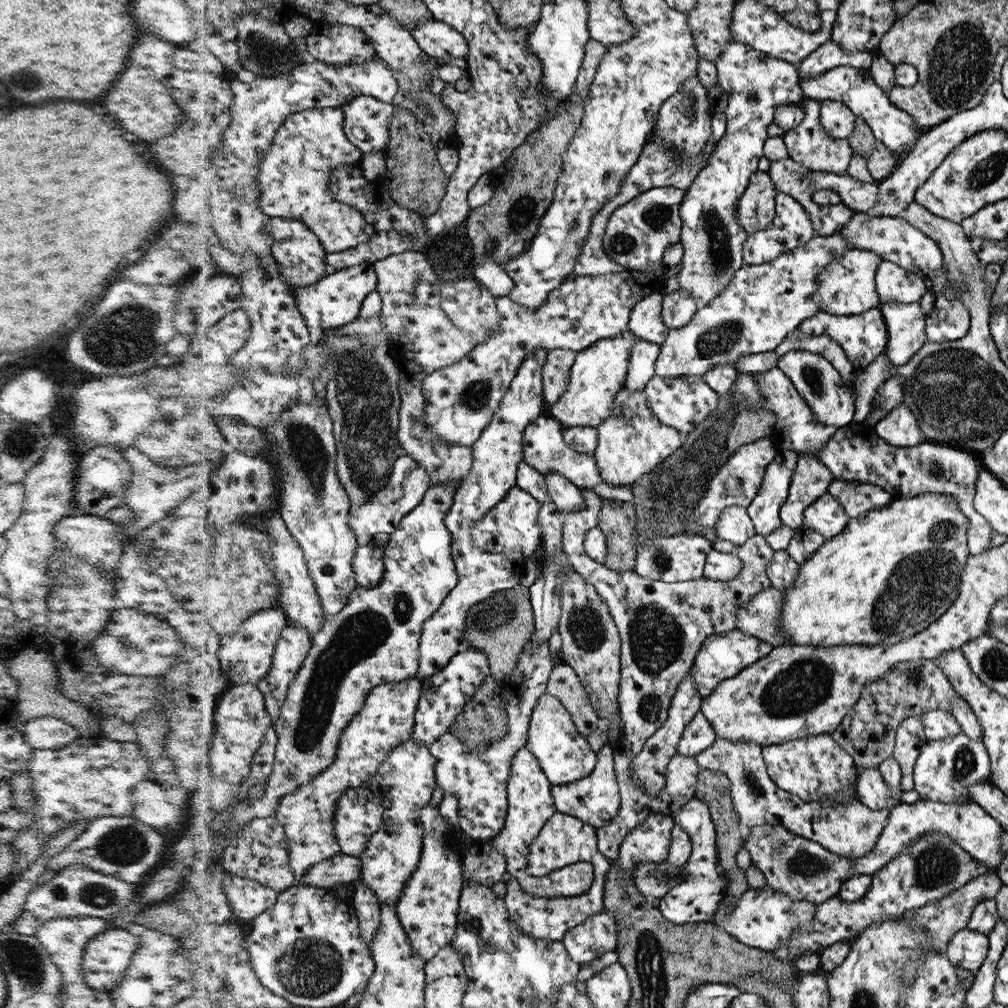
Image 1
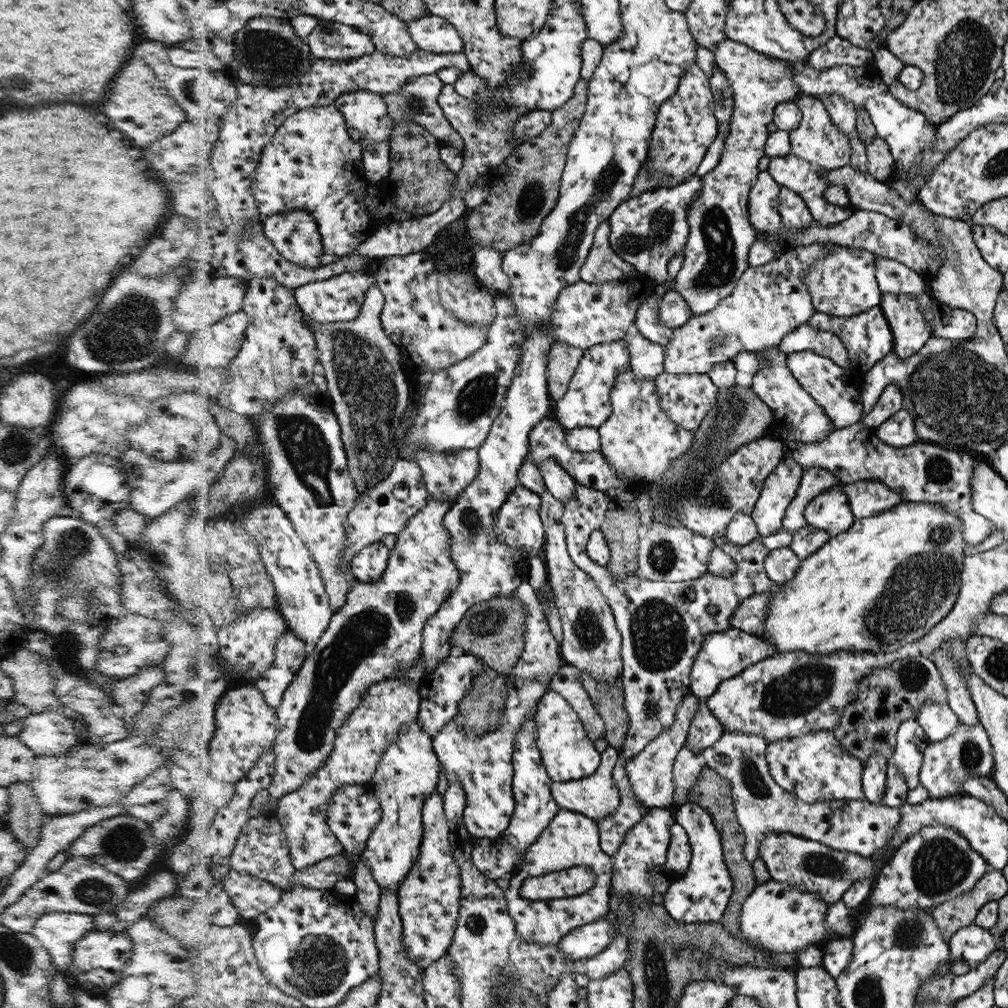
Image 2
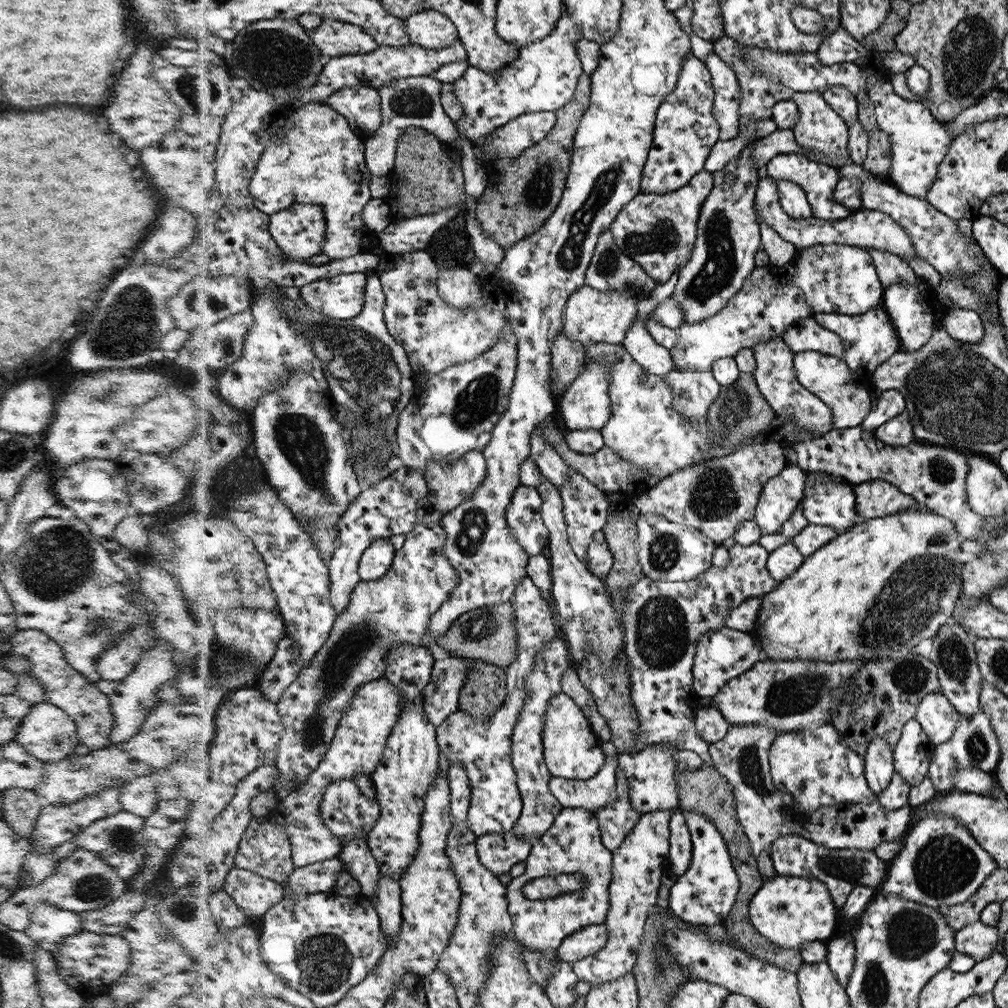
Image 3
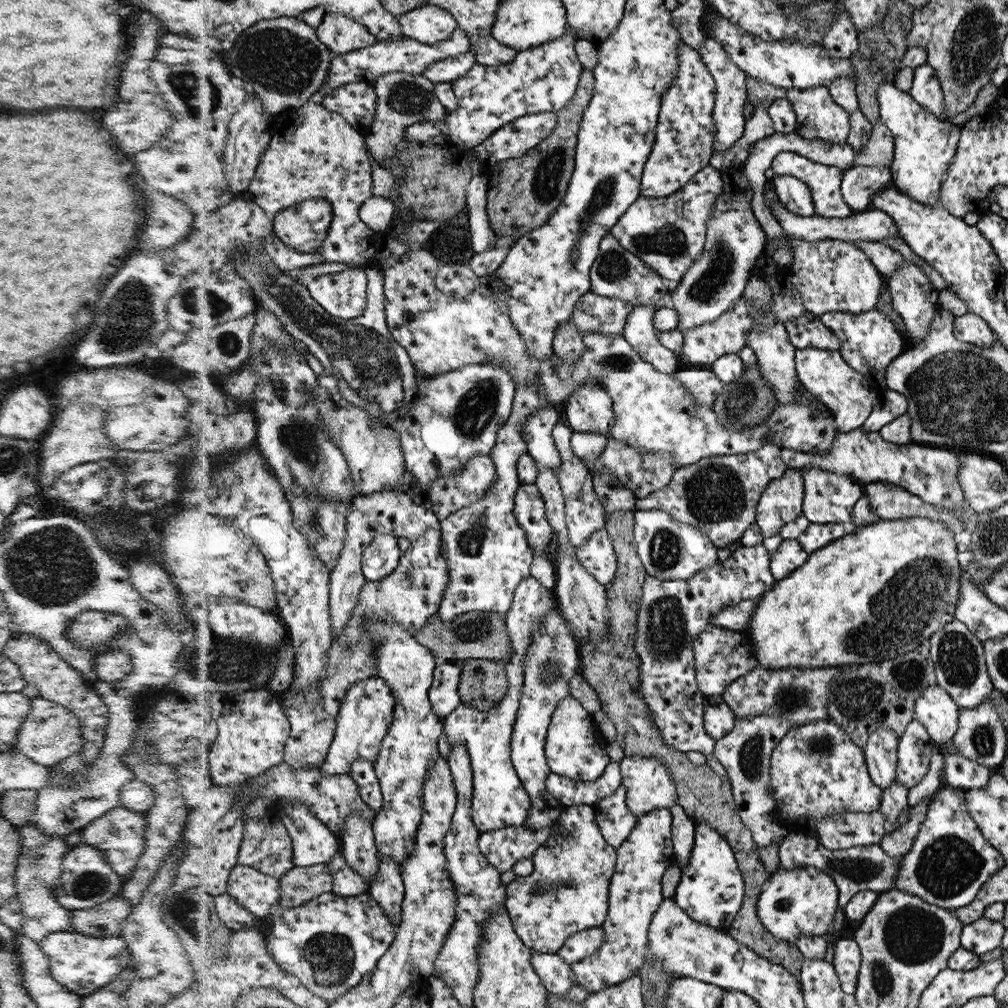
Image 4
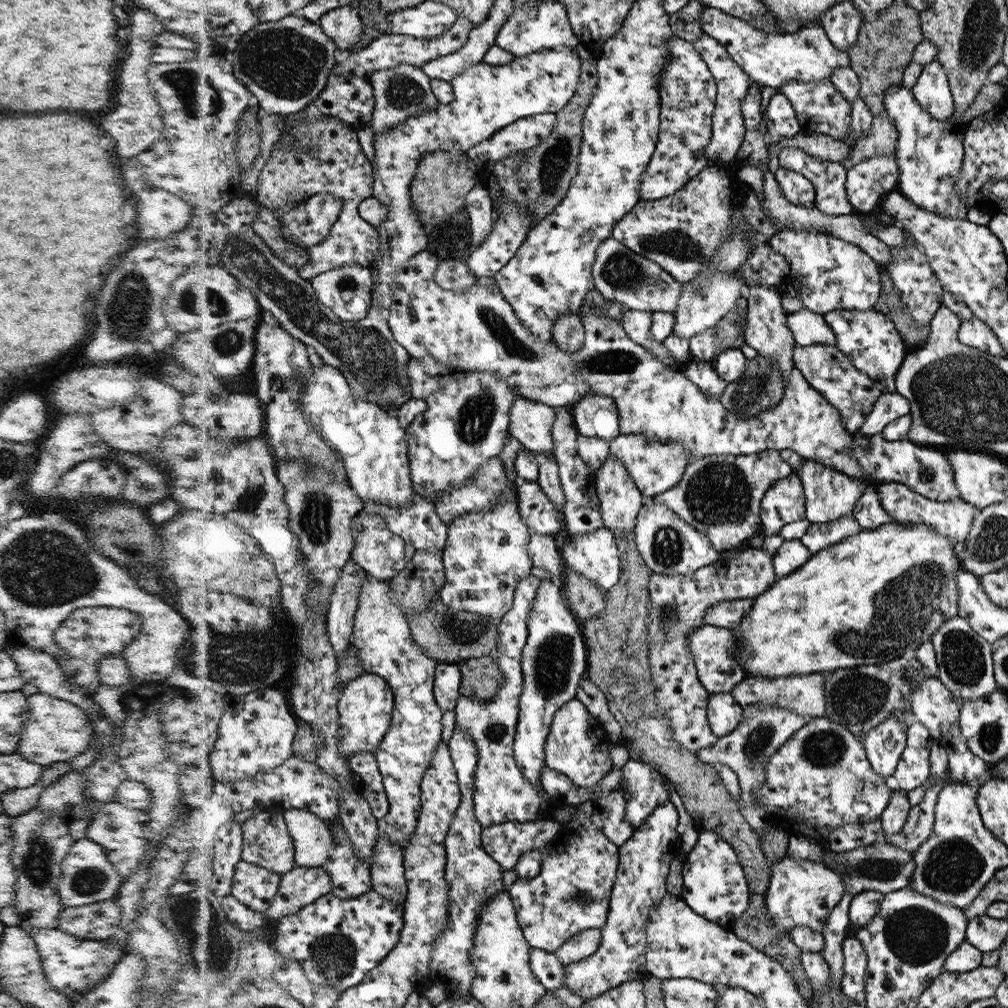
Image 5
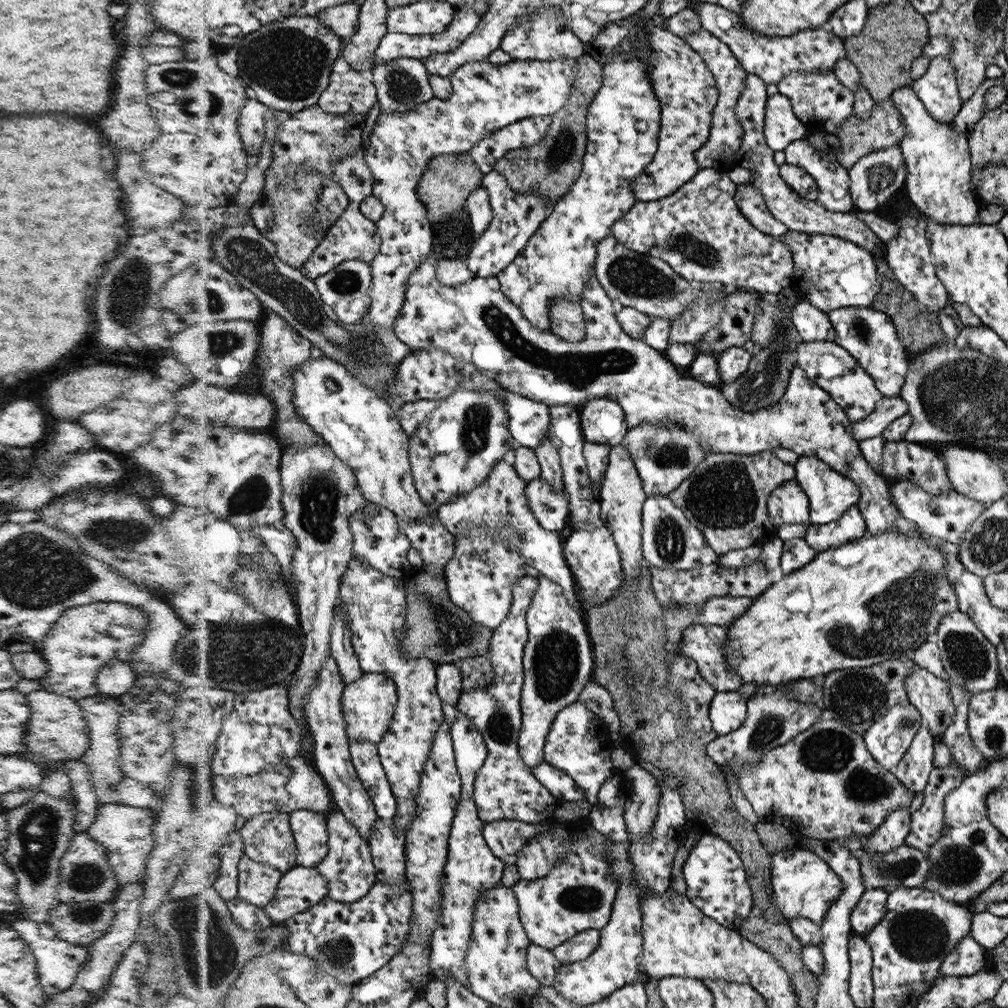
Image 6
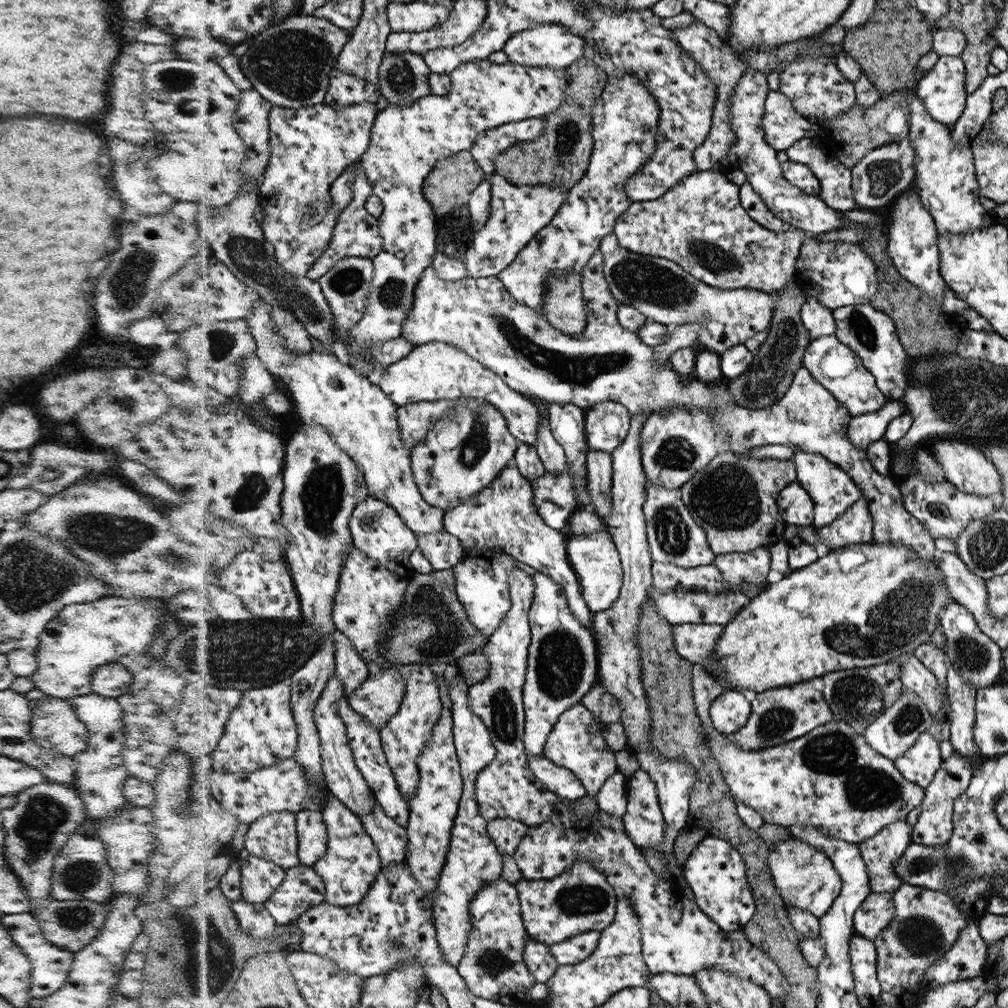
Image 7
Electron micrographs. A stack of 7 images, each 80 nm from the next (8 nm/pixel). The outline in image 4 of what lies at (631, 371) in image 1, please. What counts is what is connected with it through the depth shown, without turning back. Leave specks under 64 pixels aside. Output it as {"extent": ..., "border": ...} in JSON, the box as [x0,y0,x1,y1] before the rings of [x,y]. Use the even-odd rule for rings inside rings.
{"extent":[623,306,678,374],"border":[[[656,306],[633,308],[623,336],[646,362],[654,366],[654,369],[660,373],[673,374],[678,370],[678,354],[668,350],[657,337],[657,332],[653,328],[653,315],[656,310]]]}

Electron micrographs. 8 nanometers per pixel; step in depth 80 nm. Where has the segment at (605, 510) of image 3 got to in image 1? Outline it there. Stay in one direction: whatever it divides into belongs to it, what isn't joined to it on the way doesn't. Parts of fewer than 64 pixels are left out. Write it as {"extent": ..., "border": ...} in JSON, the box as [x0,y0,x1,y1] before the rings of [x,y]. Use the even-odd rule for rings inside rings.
{"extent":[563,488,775,860],"border":[[[582,488],[582,492],[585,498],[585,507],[574,512],[567,512],[563,516],[563,551],[567,554],[567,560],[571,567],[576,570],[576,573],[592,584],[596,592],[603,598],[621,638],[621,679],[617,701],[619,702],[620,716],[625,725],[618,740],[611,745],[615,754],[613,758],[614,771],[621,797],[621,808],[612,823],[597,829],[598,849],[610,860],[613,860],[620,855],[621,845],[625,843],[626,836],[633,831],[633,828],[644,823],[655,812],[656,801],[650,794],[646,794],[646,791],[642,790],[640,786],[634,784],[634,777],[632,776],[633,759],[645,746],[646,739],[649,739],[668,719],[672,698],[676,694],[677,688],[690,674],[697,652],[701,650],[705,640],[714,634],[722,634],[736,629],[737,612],[741,610],[744,604],[750,602],[756,593],[768,590],[771,587],[771,582],[767,578],[766,567],[769,560],[774,556],[775,550],[768,546],[765,537],[758,534],[751,536],[741,545],[735,545],[730,540],[724,540],[720,537],[711,540],[713,549],[726,553],[734,552],[743,561],[741,575],[726,582],[708,580],[702,577],[682,583],[664,583],[660,580],[640,577],[633,571],[616,572],[614,569],[609,569],[598,563],[585,553],[583,547],[585,534],[598,524],[602,497],[596,495],[590,488]]]}

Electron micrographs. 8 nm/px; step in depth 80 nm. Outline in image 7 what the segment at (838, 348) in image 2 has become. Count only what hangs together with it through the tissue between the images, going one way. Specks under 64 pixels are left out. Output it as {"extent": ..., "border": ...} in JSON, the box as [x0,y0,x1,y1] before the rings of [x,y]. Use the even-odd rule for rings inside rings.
{"extent":[800,297,836,340],"border":[[[807,297],[804,302],[804,306],[800,310],[800,321],[812,340],[822,336],[835,335],[836,321],[834,321],[832,310],[822,306],[814,297]]]}

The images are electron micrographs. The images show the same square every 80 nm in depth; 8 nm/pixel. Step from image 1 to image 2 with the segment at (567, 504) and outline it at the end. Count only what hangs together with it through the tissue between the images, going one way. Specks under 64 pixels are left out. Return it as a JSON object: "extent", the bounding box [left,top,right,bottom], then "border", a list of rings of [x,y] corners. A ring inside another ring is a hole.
{"extent":[538,458,576,503],"border":[[[553,458],[538,463],[545,487],[563,503],[575,497],[576,482]]]}

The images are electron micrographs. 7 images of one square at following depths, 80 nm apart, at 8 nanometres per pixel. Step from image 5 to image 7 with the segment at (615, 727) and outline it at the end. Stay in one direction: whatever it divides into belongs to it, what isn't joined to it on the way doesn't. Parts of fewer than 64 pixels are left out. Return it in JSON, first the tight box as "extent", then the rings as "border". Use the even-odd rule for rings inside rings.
{"extent":[581,685,621,723],"border":[[[592,685],[581,698],[581,703],[602,723],[621,720],[621,708],[615,696],[603,685]]]}

